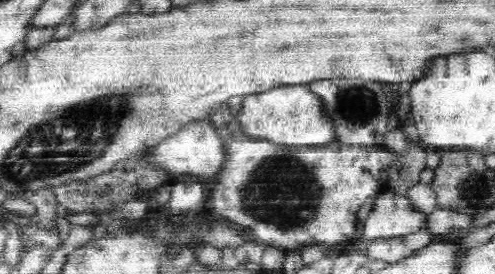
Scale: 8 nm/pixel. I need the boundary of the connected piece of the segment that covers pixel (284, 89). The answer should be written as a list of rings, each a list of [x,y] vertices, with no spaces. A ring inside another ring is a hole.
[[[282,85],[242,98],[237,123],[233,128],[250,140],[263,140],[278,146],[316,146],[332,138],[328,119],[324,116],[320,99],[307,85]]]

